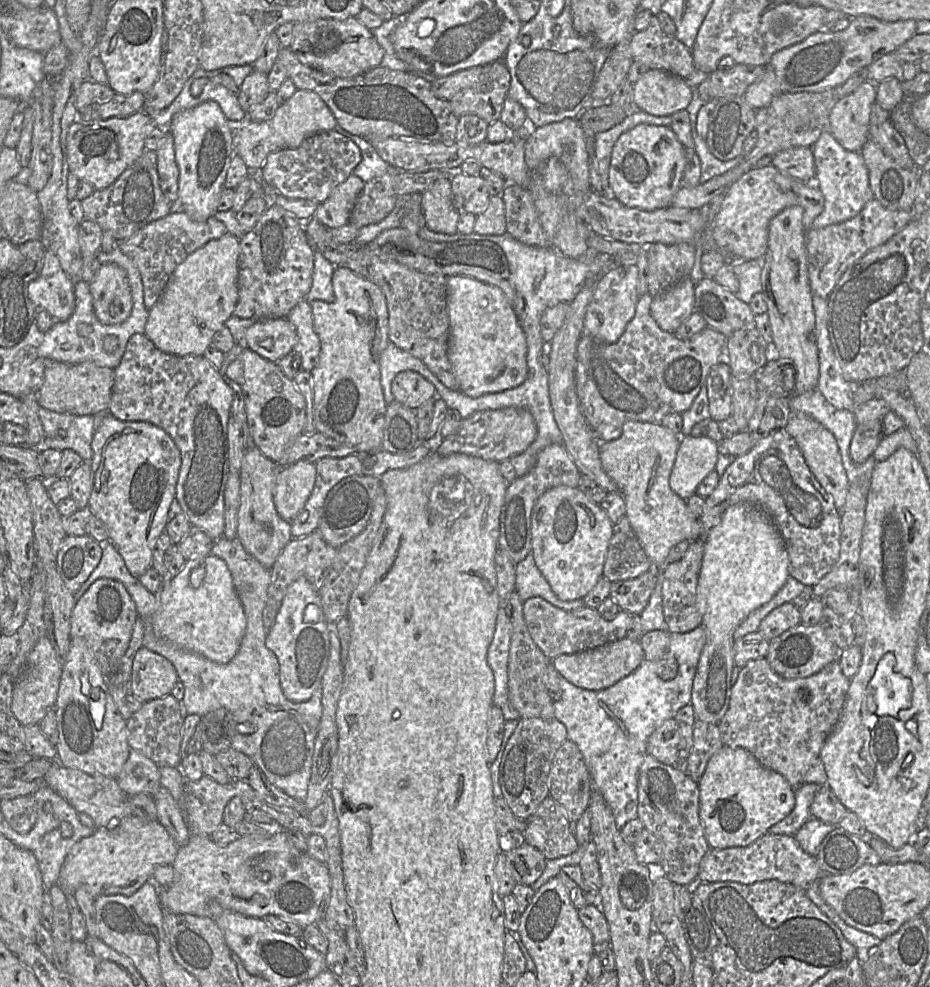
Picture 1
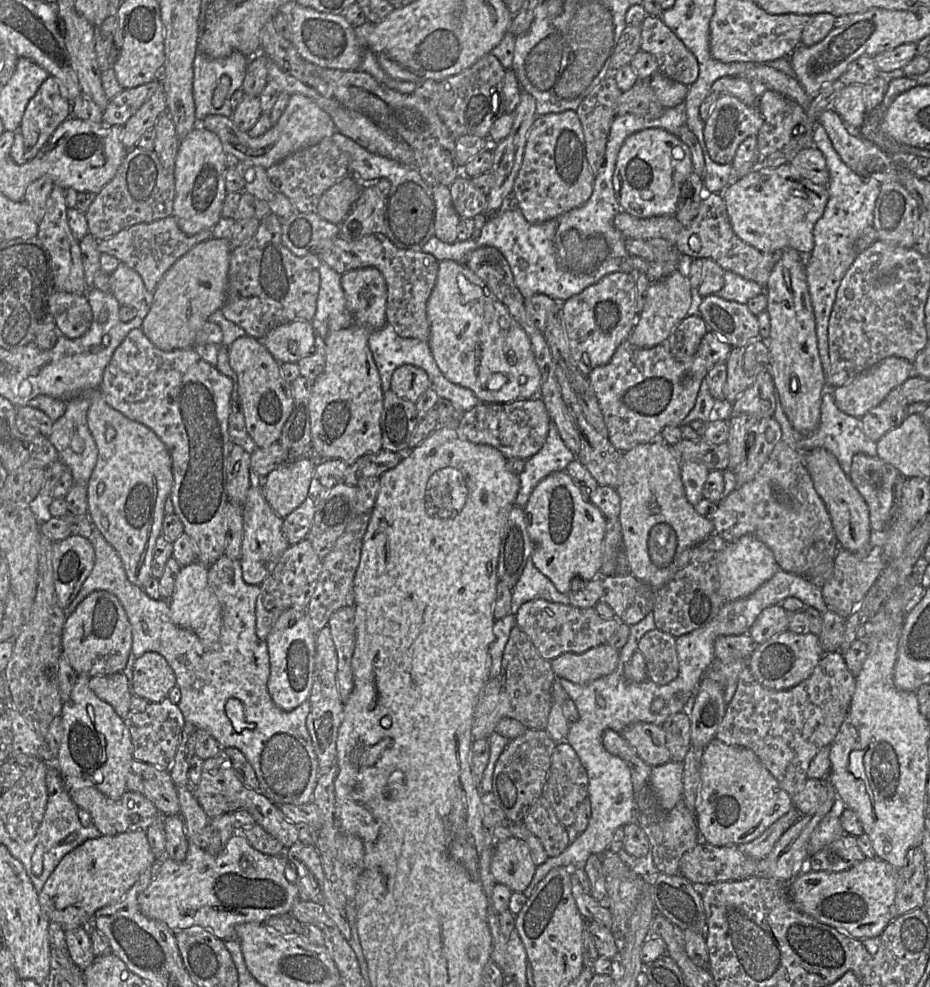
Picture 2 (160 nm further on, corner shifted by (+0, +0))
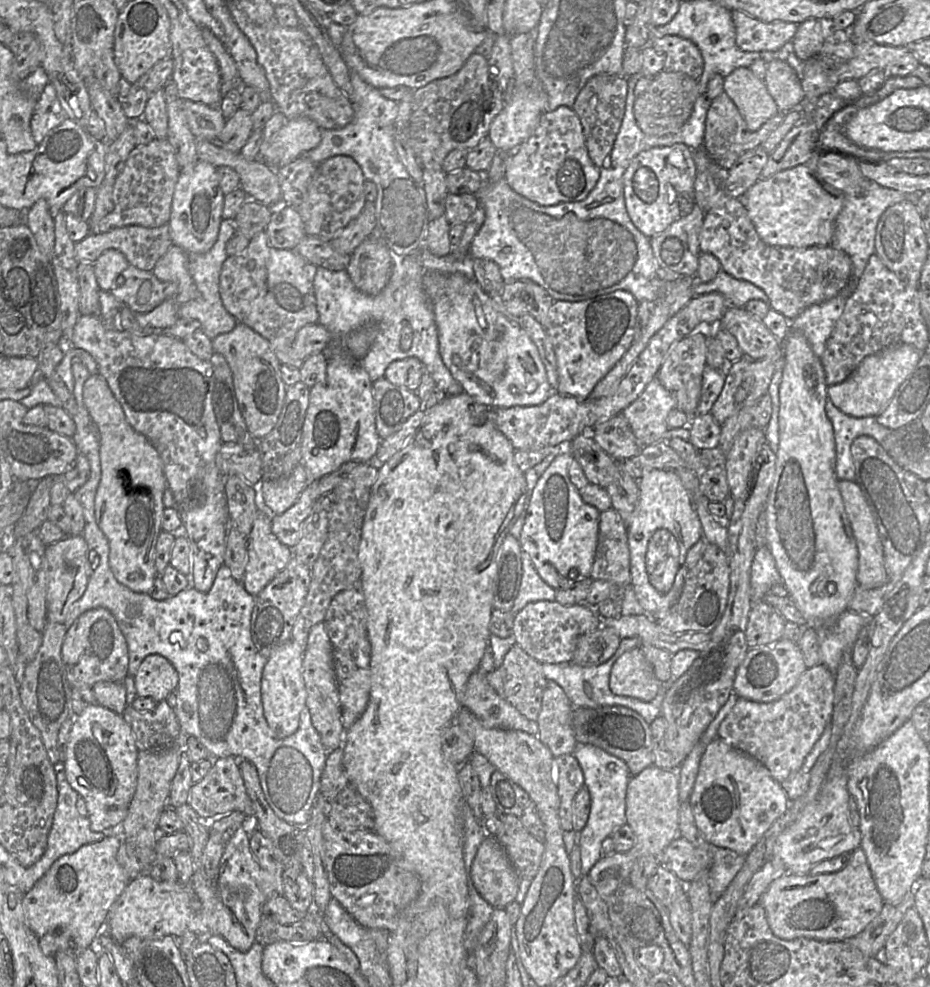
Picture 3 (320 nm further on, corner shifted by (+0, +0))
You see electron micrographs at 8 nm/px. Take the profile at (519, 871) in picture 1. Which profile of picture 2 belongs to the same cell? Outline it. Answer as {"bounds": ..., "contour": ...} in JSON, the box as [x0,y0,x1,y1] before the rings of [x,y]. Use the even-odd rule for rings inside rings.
{"bounds":[490,837,536,892],"contour":[[[515,837],[497,841],[490,863],[495,883],[507,886],[512,892],[523,892],[536,867],[524,841]]]}

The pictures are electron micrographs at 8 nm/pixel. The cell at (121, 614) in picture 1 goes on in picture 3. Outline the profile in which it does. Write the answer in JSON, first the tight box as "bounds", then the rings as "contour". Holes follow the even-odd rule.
{"bounds":[62,608,128,688],"contour":[[[95,608],[83,613],[67,630],[62,644],[62,660],[71,688],[76,685],[92,687],[100,681],[123,682],[128,675],[128,648],[114,616],[105,608]]]}

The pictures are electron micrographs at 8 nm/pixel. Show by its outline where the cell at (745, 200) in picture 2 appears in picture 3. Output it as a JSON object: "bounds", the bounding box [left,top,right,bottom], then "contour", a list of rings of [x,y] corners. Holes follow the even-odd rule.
{"bounds":[742,163,845,248],"contour":[[[805,163],[780,171],[768,179],[758,180],[742,197],[748,216],[761,240],[770,246],[807,248],[830,246],[834,234],[835,220],[840,213],[845,194],[819,180],[813,171],[813,163]]]}

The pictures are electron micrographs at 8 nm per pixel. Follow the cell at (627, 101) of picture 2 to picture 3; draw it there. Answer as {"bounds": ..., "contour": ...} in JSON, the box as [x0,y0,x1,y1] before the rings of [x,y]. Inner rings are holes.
{"bounds":[634,71,700,136],"contour":[[[660,71],[653,76],[647,90],[637,96],[634,115],[641,130],[650,136],[664,136],[678,132],[692,114],[695,101],[700,96],[698,79],[682,72]]]}

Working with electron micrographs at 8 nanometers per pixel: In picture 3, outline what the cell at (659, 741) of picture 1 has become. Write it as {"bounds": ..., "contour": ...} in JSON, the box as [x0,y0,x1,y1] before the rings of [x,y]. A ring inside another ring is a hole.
{"bounds":[573,706,653,776],"contour":[[[623,706],[574,707],[573,728],[577,743],[591,744],[622,759],[635,776],[653,765],[653,737],[650,724],[637,712]]]}

